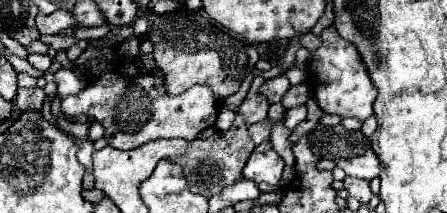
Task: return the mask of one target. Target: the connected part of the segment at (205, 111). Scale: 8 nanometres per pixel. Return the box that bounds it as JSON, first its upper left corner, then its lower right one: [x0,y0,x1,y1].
[62,70,218,150]

